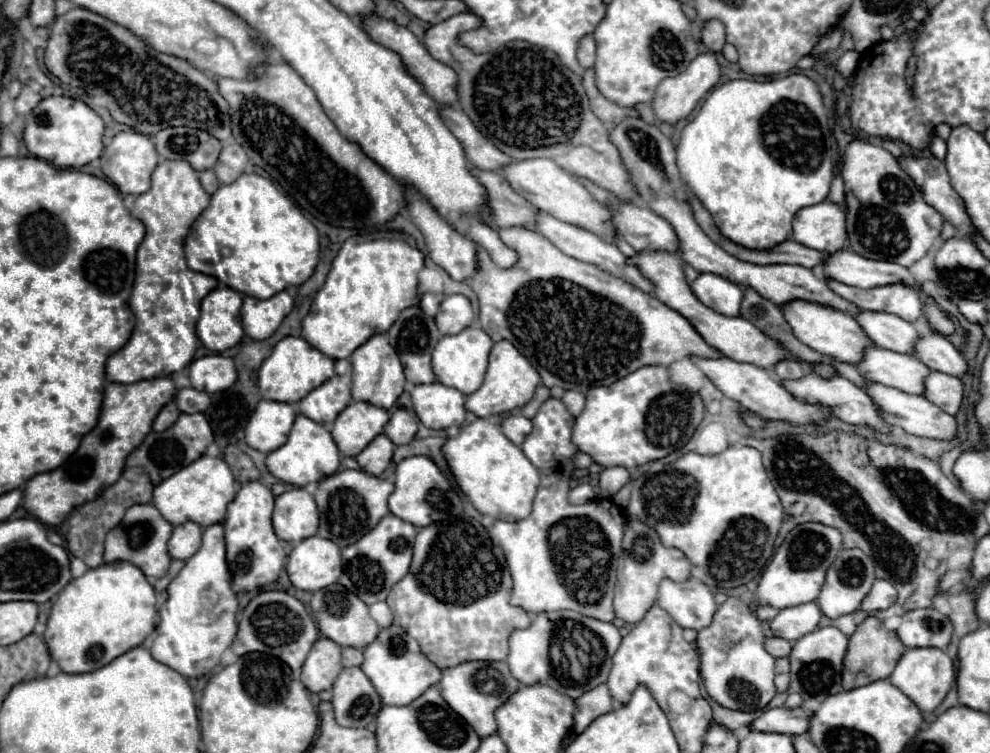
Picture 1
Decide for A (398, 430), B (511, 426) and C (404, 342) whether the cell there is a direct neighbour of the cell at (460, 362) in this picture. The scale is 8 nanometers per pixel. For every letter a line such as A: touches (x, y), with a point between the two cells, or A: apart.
A: apart
B: apart
C: touches (431, 358)

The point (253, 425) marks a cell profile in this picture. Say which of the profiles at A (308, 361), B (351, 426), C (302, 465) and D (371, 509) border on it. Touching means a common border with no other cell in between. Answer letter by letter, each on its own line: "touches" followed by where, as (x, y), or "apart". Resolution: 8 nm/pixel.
A: touches (278, 401)
B: apart
C: touches (286, 438)
D: apart

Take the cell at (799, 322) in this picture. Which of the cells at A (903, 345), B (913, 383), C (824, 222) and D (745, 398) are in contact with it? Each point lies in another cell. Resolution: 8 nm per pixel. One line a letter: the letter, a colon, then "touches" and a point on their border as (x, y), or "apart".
A: touches (861, 328)
B: touches (861, 353)
C: apart
D: apart

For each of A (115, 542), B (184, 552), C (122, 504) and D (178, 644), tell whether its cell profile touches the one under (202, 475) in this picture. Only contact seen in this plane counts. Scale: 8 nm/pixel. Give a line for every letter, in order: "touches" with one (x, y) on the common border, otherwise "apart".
A: touches (161, 515)
B: touches (190, 521)
C: touches (175, 473)
D: touches (212, 523)

